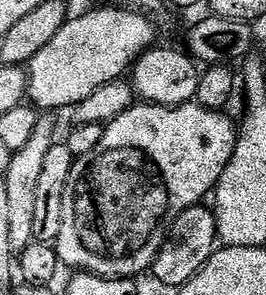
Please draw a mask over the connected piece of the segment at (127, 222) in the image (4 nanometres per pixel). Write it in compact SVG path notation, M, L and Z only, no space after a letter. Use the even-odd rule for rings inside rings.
M137 102L132 107L126 109L121 116L108 121L104 125L102 142L90 150L90 154L77 156L72 161L70 170L70 182L66 182L66 203L62 205L62 230L58 234L54 245L61 265L65 269L79 270L81 272L92 272L95 276L111 276L113 278L136 278L139 272L147 273L151 269L160 248L164 245L164 240L171 230L172 224L186 210L197 207L204 195L211 193L215 189L217 182L222 178L222 170L230 162L230 158L236 149L236 138L238 135L237 125L232 124L232 120L223 111L215 112L209 108L203 108L201 104L189 102L187 104L177 104L169 106L166 104L150 104L147 102Z

